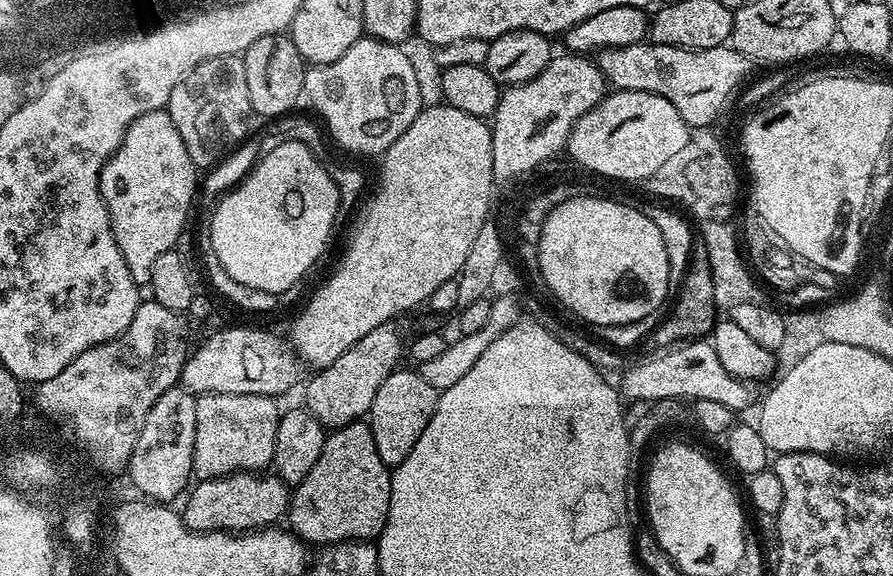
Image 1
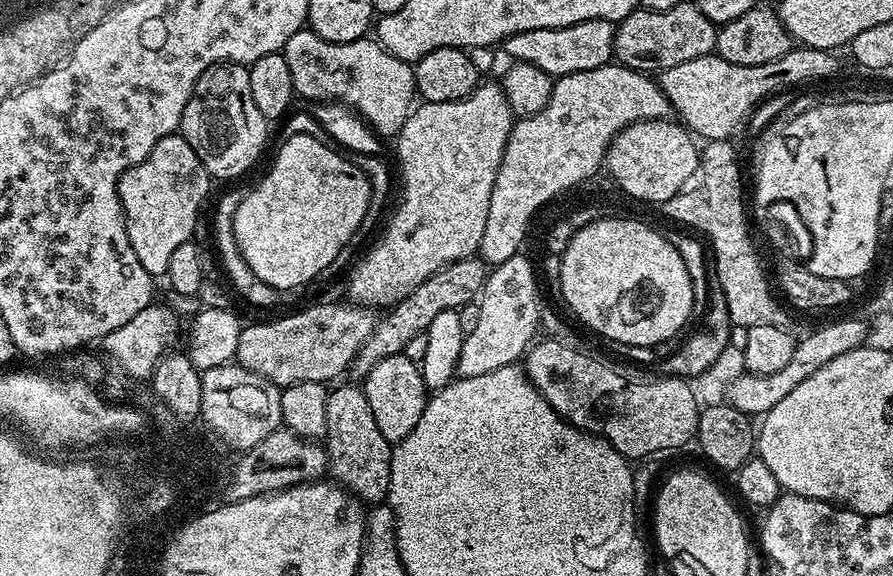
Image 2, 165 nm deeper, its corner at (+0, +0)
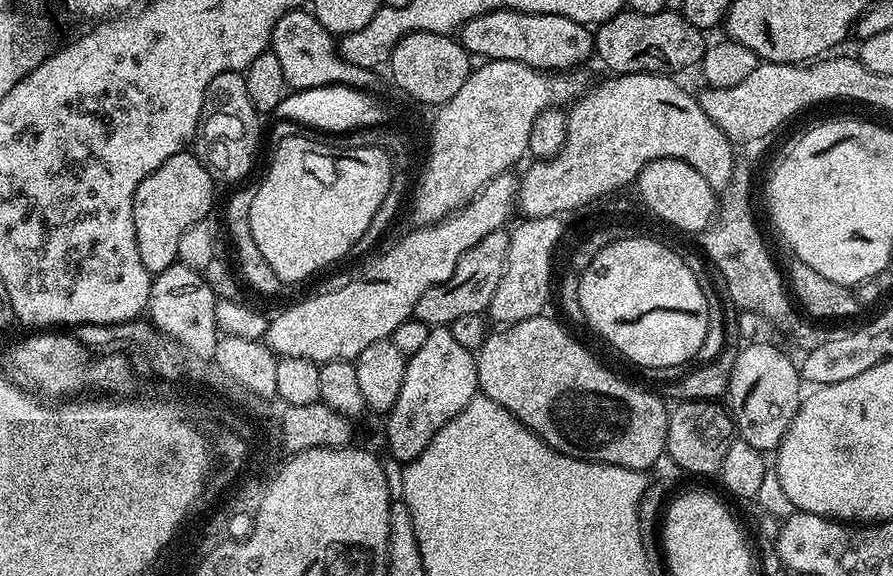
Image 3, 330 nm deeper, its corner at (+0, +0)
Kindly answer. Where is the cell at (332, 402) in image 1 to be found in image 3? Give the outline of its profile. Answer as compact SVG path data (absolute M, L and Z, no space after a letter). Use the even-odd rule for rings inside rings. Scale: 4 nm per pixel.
M501 230L494 234L486 234L478 246L466 250L450 278L446 282L435 284L422 298L418 298L415 319L426 322L430 326L447 326L454 322L454 318L463 318L466 314L487 313L490 298L494 298L494 290L498 290L498 282L502 282L502 274L508 265L508 251L510 250L510 236Z

